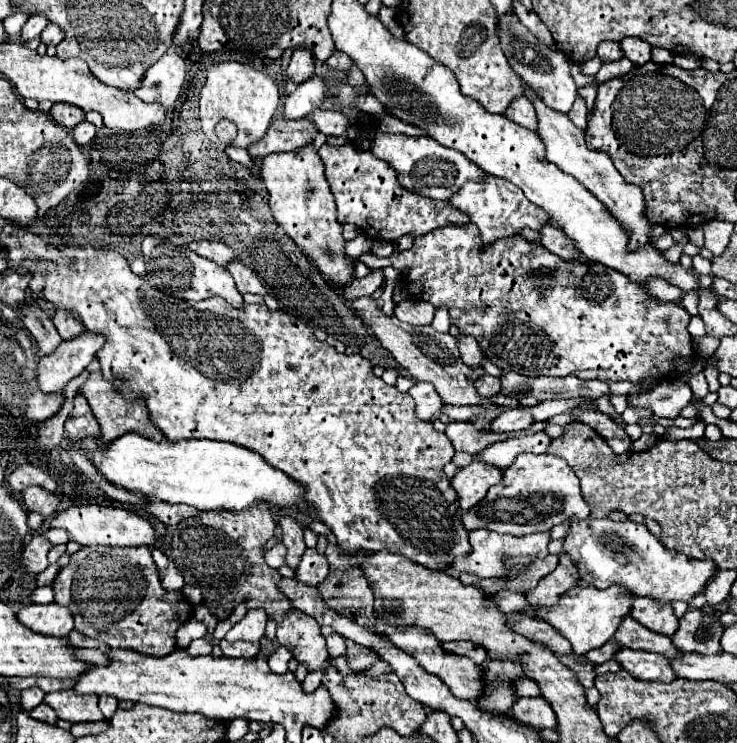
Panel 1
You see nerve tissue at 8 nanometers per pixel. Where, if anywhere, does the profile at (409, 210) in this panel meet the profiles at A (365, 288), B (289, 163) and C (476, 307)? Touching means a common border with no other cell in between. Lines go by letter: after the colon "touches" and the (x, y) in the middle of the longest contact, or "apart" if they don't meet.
A: apart
B: touches (329, 187)
C: touches (442, 227)

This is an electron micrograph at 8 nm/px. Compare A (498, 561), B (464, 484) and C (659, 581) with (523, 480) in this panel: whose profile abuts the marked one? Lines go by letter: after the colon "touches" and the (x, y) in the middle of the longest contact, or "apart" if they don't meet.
A: touches (508, 533)
B: touches (486, 493)
C: touches (578, 518)

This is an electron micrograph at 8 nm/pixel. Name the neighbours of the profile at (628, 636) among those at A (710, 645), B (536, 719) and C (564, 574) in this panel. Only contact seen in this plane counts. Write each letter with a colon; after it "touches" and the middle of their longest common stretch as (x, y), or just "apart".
A: touches (674, 645)
B: apart
C: apart

